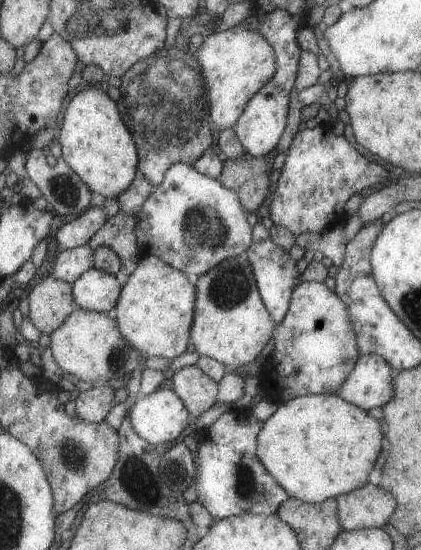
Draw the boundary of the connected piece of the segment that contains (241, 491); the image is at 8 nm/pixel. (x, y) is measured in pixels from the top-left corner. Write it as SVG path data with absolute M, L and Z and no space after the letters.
M233 408L220 415L212 424L203 430L203 444L197 450L198 459L195 474L197 502L206 508L213 521L231 515L270 515L276 512L278 506L289 498L287 492L275 482L275 479L265 470L256 455L256 438L261 430L262 421L255 418L249 408Z

